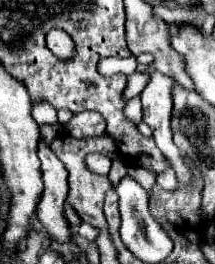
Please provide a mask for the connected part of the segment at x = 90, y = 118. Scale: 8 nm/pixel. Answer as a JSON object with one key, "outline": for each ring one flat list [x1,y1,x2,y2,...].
{"outline":[[80,113,74,115,64,129,74,137,98,137,106,133,106,123,100,113]]}

